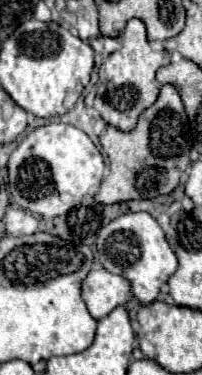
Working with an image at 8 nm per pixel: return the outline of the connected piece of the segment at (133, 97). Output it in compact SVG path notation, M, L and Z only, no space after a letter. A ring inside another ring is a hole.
M137 18L129 20L129 24L125 26L125 32L121 36L121 41L119 38L113 39L109 43L105 43L106 41L107 38L100 34L89 42L94 50L94 60L107 59L107 62L103 62L99 68L97 96L95 96L93 108L101 114L101 118L107 124L111 124L123 132L129 132L135 128L141 112L157 100L159 84L155 80L155 72L161 66L169 64L169 58L165 58L165 52L155 52L149 46L145 24ZM121 42L123 42L123 46Z

